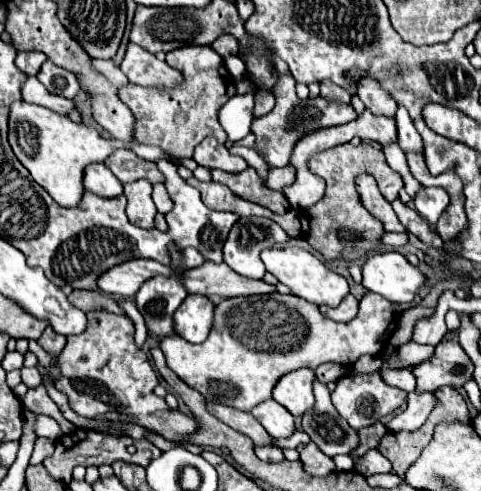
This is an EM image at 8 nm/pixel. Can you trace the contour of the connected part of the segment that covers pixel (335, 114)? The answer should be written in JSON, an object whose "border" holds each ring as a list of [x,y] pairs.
{"border":[[[289,75],[279,77],[279,81],[273,87],[273,95],[277,99],[275,109],[271,113],[267,113],[265,117],[257,117],[251,125],[251,131],[257,137],[255,151],[259,155],[263,155],[265,163],[271,167],[285,167],[293,153],[293,145],[297,145],[297,141],[301,141],[301,137],[305,137],[305,133],[313,133],[317,129],[327,129],[327,127],[335,127],[341,123],[349,123],[357,117],[355,109],[351,105],[337,105],[323,97],[301,101],[295,93],[295,79]]]}

